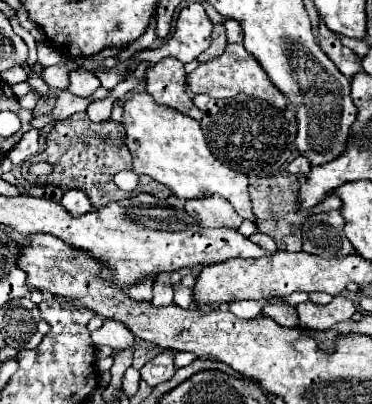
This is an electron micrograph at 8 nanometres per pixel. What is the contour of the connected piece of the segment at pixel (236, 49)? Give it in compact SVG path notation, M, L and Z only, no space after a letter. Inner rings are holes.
M226 19L226 35L228 35L228 45L226 51L202 65L198 65L190 75L188 75L188 87L192 93L206 93L210 97L216 99L228 99L228 97L236 97L238 93L250 95L250 97L258 97L264 101L270 101L274 107L286 107L286 97L282 93L278 93L278 89L272 85L272 81L268 79L268 75L260 69L258 61L254 57L250 57L250 53L244 49L242 45L242 27L234 21L234 19Z

